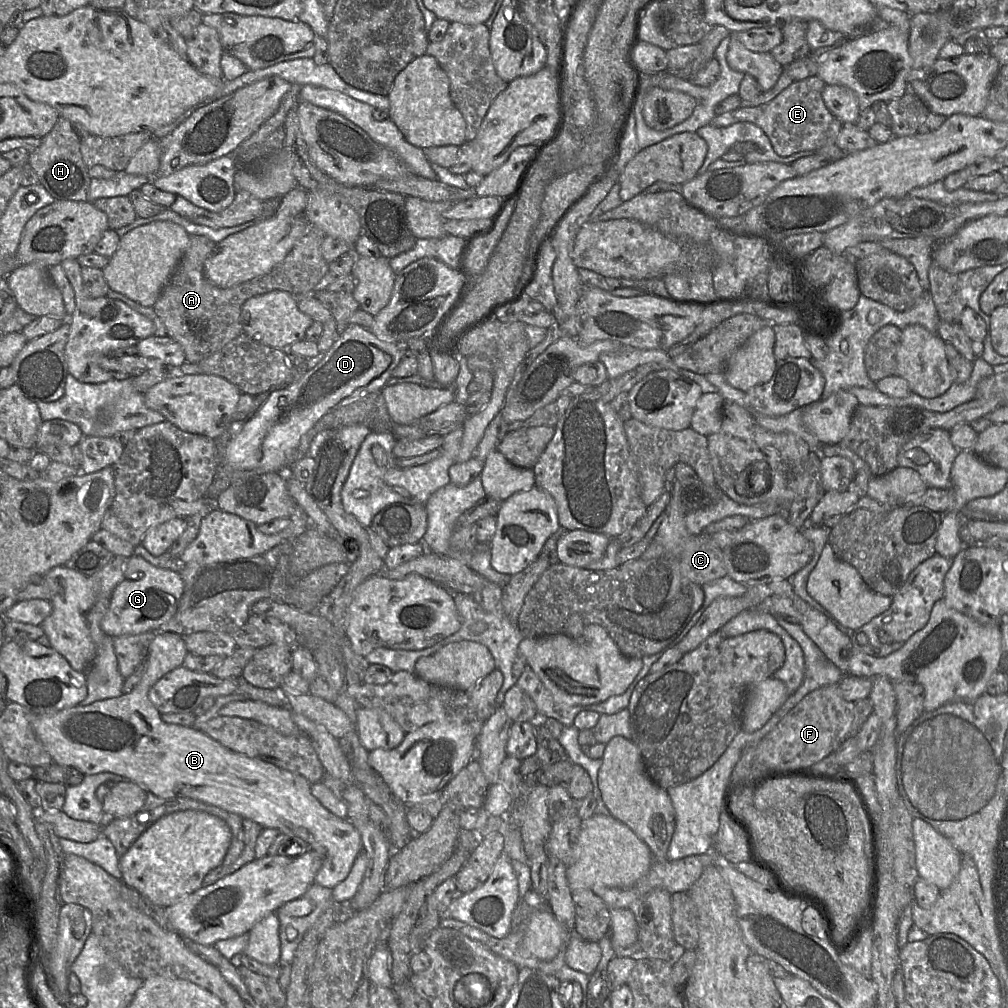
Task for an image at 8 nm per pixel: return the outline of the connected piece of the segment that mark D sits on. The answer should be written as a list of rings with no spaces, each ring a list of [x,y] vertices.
[[[349,324],[315,368],[308,370],[297,382],[272,393],[257,413],[235,431],[223,450],[222,463],[236,470],[252,470],[256,474],[281,471],[286,471],[287,474],[290,454],[298,445],[300,438],[335,407],[347,406],[367,393],[382,392],[391,379],[393,370],[398,366],[403,350],[403,344],[380,340],[369,329]]]

